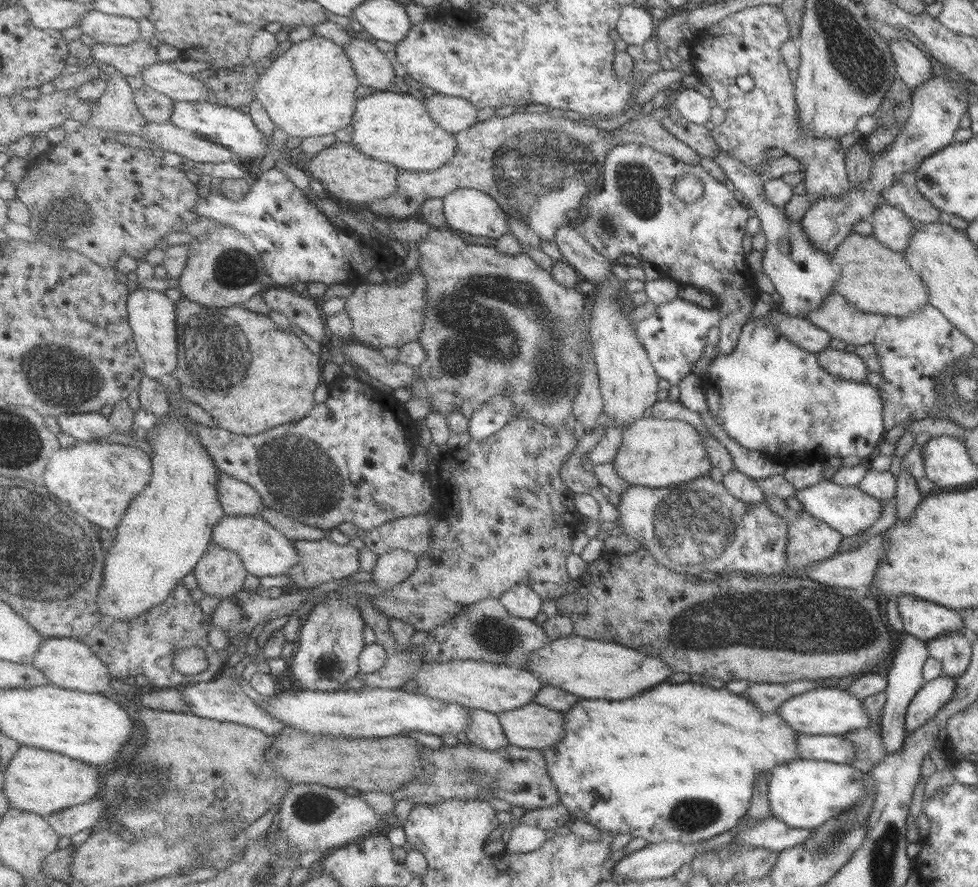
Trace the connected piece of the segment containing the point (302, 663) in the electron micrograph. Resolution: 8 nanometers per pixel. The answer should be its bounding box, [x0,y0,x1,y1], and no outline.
[289,596,367,691]

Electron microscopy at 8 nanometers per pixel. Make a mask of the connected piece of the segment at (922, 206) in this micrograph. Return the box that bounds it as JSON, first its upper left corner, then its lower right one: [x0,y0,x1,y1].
[881,171,945,224]

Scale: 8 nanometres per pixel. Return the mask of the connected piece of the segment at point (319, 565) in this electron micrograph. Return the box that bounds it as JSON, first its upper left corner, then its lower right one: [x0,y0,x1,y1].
[283,539,361,592]

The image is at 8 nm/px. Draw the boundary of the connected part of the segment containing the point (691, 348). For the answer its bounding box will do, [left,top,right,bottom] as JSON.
[635,297,720,385]

